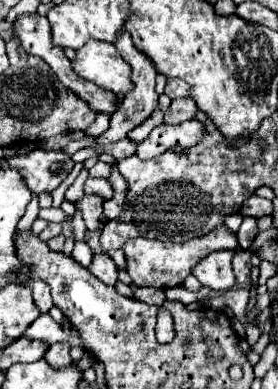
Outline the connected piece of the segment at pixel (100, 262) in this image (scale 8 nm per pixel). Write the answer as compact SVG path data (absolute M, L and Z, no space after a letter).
M97 253L93 255L91 265L87 267L95 277L99 277L99 281L103 281L105 285L115 285L117 283L117 265L109 259L107 253Z

